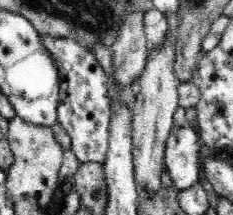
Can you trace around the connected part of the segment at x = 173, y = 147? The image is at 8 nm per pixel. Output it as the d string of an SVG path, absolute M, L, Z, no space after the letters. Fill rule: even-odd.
M175 127L166 140L164 166L180 191L193 186L201 174L199 136L193 128Z

